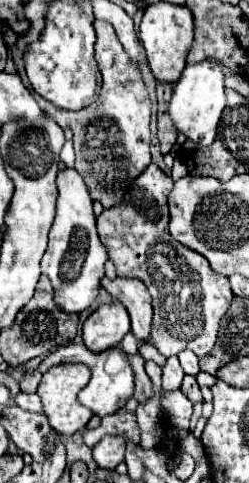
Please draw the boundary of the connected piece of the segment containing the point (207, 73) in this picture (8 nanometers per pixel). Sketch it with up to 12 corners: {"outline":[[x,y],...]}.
{"outline":[[185,66],[169,116],[177,132],[211,146],[225,108],[223,66]]}

